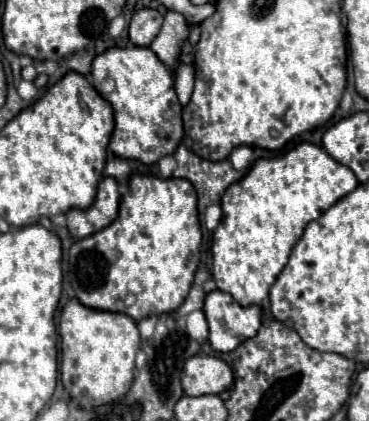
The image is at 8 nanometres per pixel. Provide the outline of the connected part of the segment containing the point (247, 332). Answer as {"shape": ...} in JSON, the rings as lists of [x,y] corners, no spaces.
{"shape":[[[212,291],[206,295],[204,315],[210,327],[210,345],[218,353],[234,351],[240,343],[252,339],[262,323],[260,307],[242,307],[224,291]]]}

